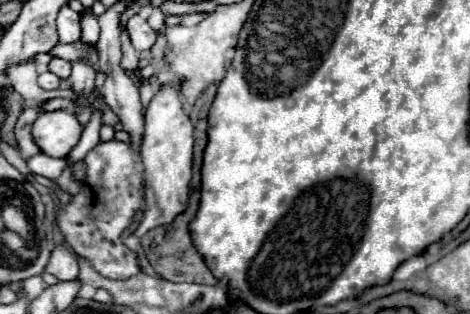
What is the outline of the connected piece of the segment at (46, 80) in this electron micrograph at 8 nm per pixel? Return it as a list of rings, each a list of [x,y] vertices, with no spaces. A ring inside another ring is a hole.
[[[46,71],[46,73],[42,73],[42,75],[38,77],[38,85],[40,85],[42,89],[58,89],[58,85],[60,85],[60,77],[56,77],[54,73]]]

